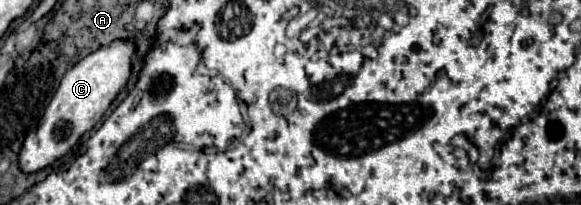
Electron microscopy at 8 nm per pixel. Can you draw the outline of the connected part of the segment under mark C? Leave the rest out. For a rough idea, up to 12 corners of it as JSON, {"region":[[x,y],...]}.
{"region":[[117,40],[67,70],[19,148],[33,174],[101,120],[131,76]]}

